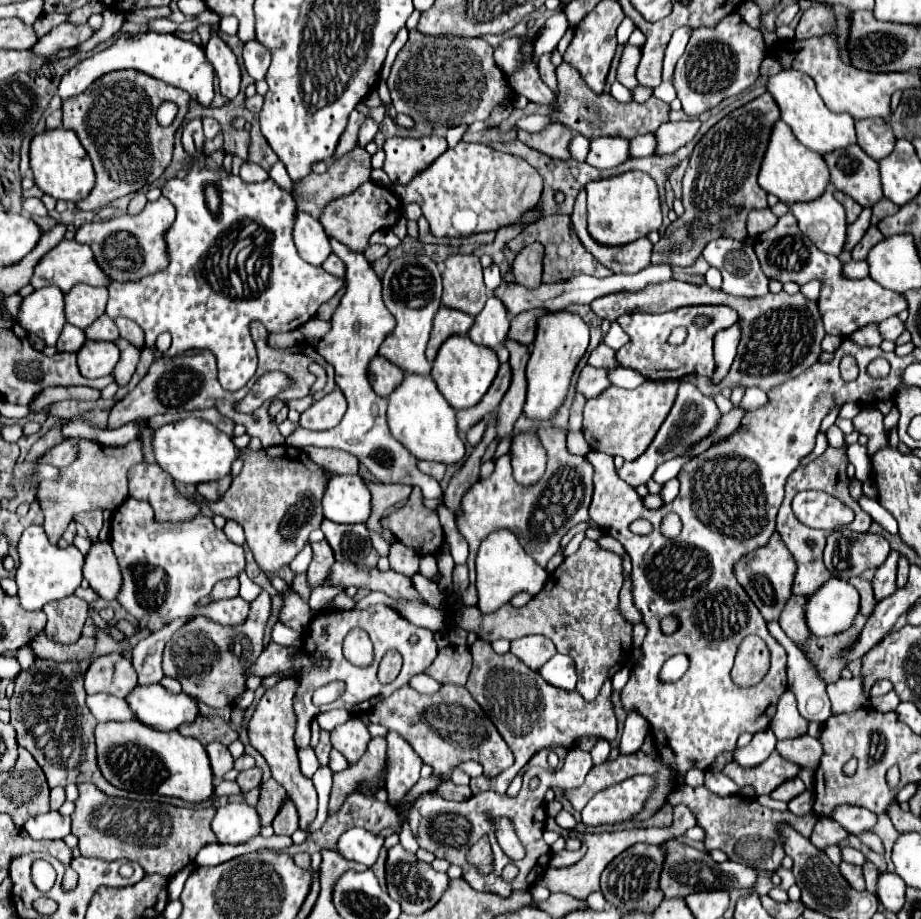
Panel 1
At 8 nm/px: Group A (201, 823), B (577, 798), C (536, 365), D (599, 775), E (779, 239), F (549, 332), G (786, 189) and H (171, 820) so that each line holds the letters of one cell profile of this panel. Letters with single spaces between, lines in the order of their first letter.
A H
B D
C F
E
G

